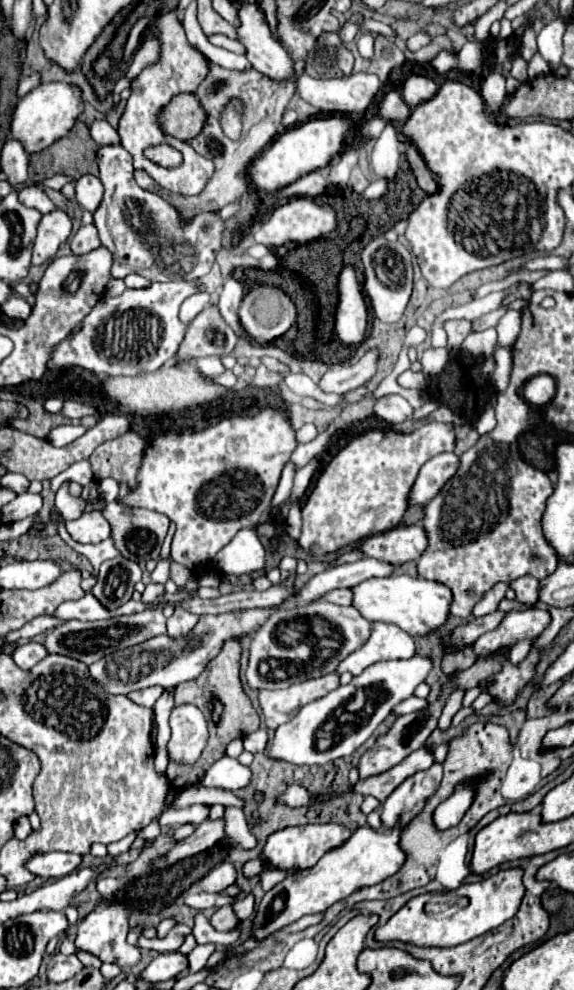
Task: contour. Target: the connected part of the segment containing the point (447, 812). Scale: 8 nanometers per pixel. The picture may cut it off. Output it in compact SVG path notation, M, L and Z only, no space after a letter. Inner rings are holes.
M462 783L456 791L434 811L434 823L438 829L448 829L460 823L466 809L474 801L474 783Z

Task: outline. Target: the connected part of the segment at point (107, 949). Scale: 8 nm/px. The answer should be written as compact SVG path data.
M106 903L90 911L78 925L78 937L76 937L76 949L78 951L90 951L104 963L116 963L122 969L128 969L140 961L138 947L128 945L128 915L130 909L124 903Z

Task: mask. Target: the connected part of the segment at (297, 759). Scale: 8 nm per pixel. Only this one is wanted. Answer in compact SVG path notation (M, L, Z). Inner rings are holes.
M418 653L410 659L366 667L366 671L354 677L348 685L342 685L326 697L302 707L292 721L280 725L268 747L270 759L282 759L294 765L324 765L332 759L352 755L400 701L414 695L414 689L426 679L430 669L432 659Z

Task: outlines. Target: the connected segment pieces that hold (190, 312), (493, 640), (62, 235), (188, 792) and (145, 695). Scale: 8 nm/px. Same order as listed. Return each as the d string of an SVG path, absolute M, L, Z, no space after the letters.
M206 291L188 297L188 299L182 303L182 323L188 325L188 323L194 319L194 315L198 315L198 311L206 309L208 305L210 305L210 295L208 295Z
M538 609L510 611L496 631L482 635L474 643L474 651L476 655L484 657L486 653L494 653L502 647L510 649L522 639L538 637L550 625L550 621L552 621L550 611L538 611Z
M64 211L46 213L38 223L38 233L32 249L32 265L42 265L54 259L60 245L68 239L72 231L72 221Z
M194 785L194 787L182 789L180 793L176 793L176 799L168 805L168 809L184 809L184 807L190 807L190 805L214 805L214 803L242 807L242 801L230 791L206 789L202 785Z
M148 687L148 689L140 689L140 691L132 691L128 697L142 707L154 707L154 703L158 701L158 697L162 693L164 693L162 687Z

